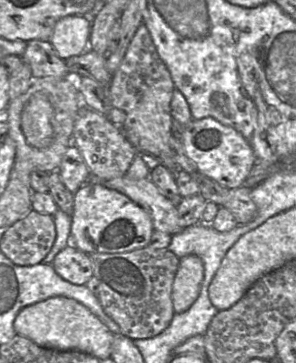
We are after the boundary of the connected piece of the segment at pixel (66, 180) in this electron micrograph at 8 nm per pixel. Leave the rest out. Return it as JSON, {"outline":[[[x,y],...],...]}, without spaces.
{"outline":[[[70,144],[61,160],[59,175],[64,186],[72,193],[88,183],[90,171],[79,149],[73,144]]]}

